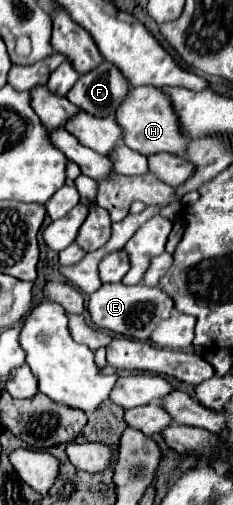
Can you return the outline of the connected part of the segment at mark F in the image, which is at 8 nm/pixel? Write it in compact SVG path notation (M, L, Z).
M105 61L87 75L81 75L67 93L67 99L93 117L115 117L127 91L129 83L123 79L123 73Z

